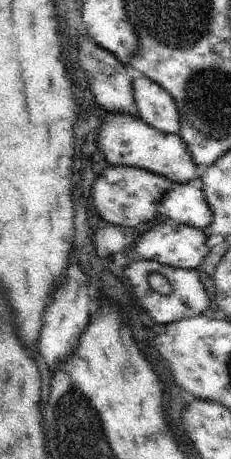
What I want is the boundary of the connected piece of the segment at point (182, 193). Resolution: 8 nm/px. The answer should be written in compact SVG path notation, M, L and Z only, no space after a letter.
M190 183L176 184L175 190L168 191L163 196L158 214L160 218L165 214L168 219L203 231L213 220L203 191L190 186Z

